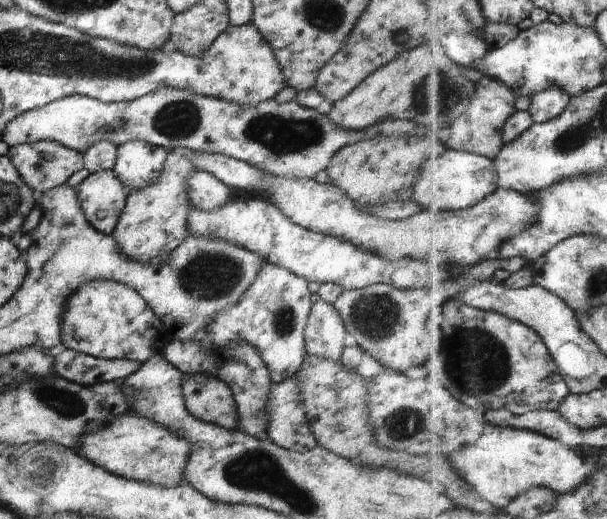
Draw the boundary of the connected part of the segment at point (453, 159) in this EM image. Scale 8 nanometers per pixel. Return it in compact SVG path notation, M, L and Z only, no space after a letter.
M448 149L448 152L440 160L438 158L431 158L424 162L420 171L420 178L414 184L412 199L416 200L416 204L420 204L426 211L466 210L467 208L478 206L488 196L493 195L494 192L500 189L498 184L500 184L500 176L496 172L496 162L494 162L494 159L476 153Z

